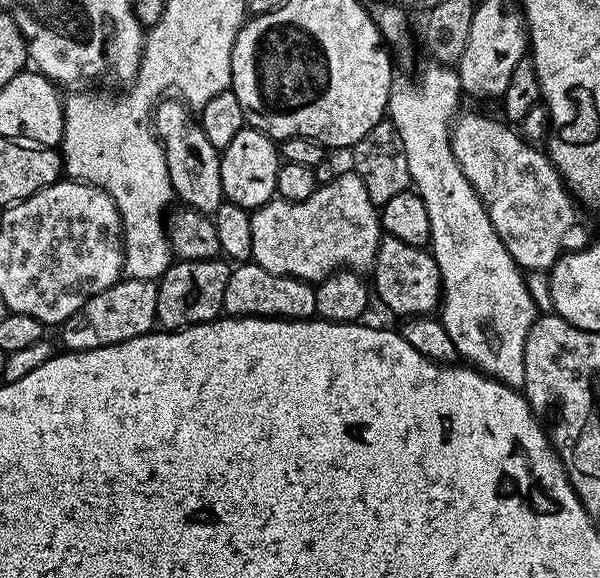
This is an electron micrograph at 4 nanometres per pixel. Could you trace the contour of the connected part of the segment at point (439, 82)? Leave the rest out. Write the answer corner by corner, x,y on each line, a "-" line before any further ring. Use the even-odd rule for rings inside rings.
429,65
429,68
418,77
417,83
398,82
394,86
393,93
389,96
387,119
388,122
395,125
395,129
399,129
399,138
403,140
403,149
407,149
407,169
411,169
412,186
417,194
420,195
423,205
427,205
427,217
431,217
429,243
441,274
441,294
443,296
439,308
441,324
447,329
447,334
451,337
451,341
455,341
457,354
466,364
472,365
482,375
490,375
491,378
498,379
500,383
505,383
508,387
521,389
525,385
525,346
527,345
527,335
531,333
533,323
539,318
539,310
537,311
537,303
533,300
533,295
529,292
528,285
525,284
524,277
526,278
526,276
523,274
522,268
517,266
517,263
511,257
511,253
507,253
503,241
499,241
499,233
495,233
495,225
491,225
491,217
486,213
483,201
475,193
471,181
467,181
467,177
463,177
463,169
459,169
459,161
455,161
455,153
453,152
449,133
454,119
459,114
457,106
460,105
461,99
463,100
463,92
456,70
449,65

